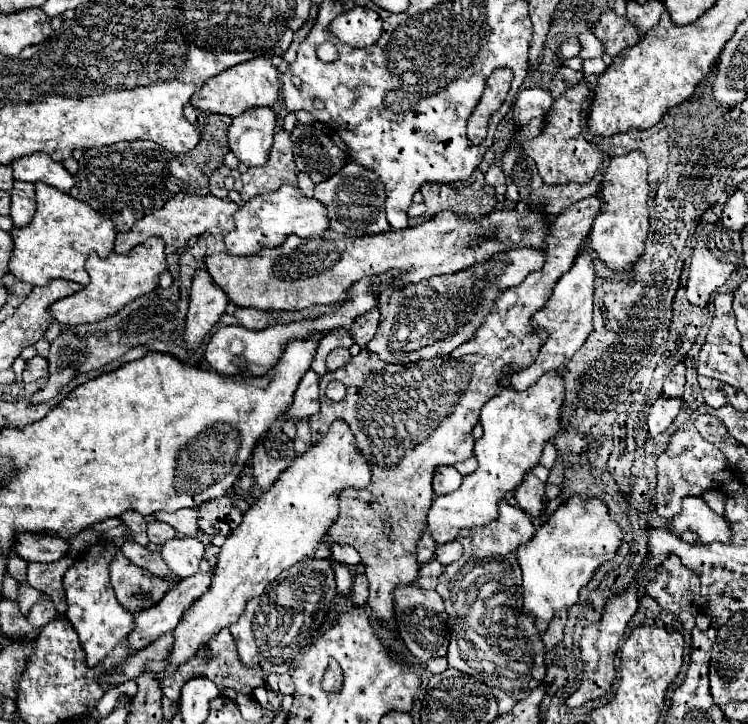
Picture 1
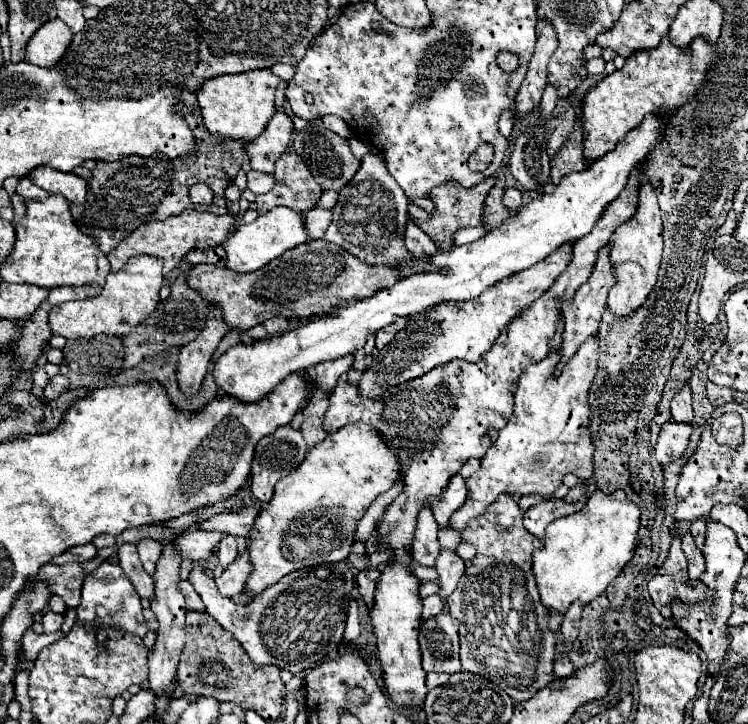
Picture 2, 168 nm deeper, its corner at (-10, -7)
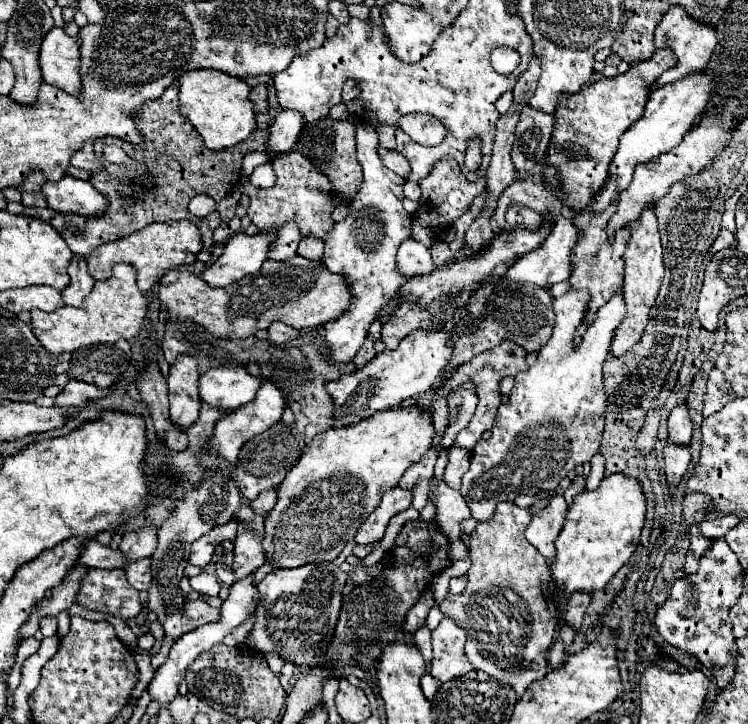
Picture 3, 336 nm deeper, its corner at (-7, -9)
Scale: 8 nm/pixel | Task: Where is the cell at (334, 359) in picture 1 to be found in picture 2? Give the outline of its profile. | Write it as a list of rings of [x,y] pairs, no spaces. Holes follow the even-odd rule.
[[[360,348],[360,350],[356,350],[356,354],[354,354],[354,366],[352,366],[352,368],[362,372],[362,370],[366,370],[370,364],[372,364],[372,356],[370,356],[370,354],[366,354],[362,348]]]

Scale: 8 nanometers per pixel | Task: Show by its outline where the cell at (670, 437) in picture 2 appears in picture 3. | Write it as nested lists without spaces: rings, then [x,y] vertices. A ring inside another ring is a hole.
[[[667,442],[663,446],[663,460],[665,460],[665,476],[667,476],[667,484],[671,488],[675,488],[683,474],[687,472],[687,466],[691,462],[691,452],[687,446],[683,444],[675,444],[675,442]]]

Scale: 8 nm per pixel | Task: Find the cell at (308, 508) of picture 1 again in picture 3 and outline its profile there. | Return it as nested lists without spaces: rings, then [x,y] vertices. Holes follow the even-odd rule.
[[[415,406],[391,408],[385,412],[381,410],[359,424],[329,428],[327,432],[313,438],[313,442],[305,446],[299,462],[289,470],[277,488],[277,504],[267,514],[263,548],[269,564],[273,564],[277,570],[299,568],[309,562],[333,562],[341,554],[343,546],[355,538],[367,514],[379,506],[381,496],[397,486],[403,472],[431,448],[431,438],[431,414]]]

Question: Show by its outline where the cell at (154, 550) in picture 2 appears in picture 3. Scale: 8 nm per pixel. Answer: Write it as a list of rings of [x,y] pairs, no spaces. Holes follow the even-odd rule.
[[[141,558],[141,560],[133,562],[133,566],[125,568],[127,580],[129,580],[129,584],[133,588],[137,588],[137,590],[149,590],[149,582],[151,582],[149,566],[151,566],[151,558]]]

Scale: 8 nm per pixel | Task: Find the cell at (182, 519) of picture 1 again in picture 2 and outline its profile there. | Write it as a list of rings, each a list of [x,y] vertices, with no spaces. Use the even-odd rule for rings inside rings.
[[[244,506],[240,512],[230,514],[214,514],[212,518],[198,524],[200,530],[214,530],[214,532],[228,532],[232,536],[248,536],[252,530],[252,524],[258,516],[258,506]]]

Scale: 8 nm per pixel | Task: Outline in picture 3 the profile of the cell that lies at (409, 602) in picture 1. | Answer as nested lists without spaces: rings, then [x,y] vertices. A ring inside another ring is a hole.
[[[443,618],[433,630],[433,660],[429,674],[441,682],[463,676],[473,666],[463,654],[465,630],[461,630],[451,618]]]

